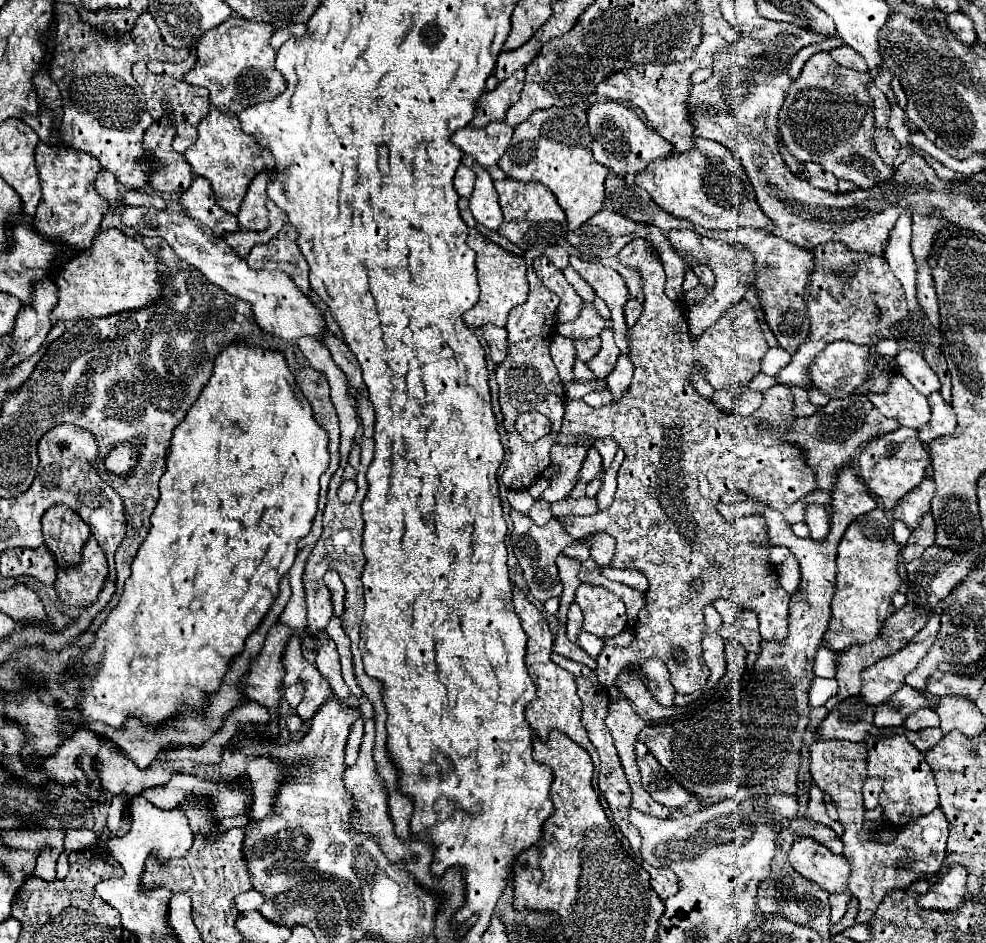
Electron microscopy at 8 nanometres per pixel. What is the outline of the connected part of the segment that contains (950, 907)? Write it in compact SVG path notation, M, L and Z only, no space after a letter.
M953 866L945 872L929 892L921 894L917 906L923 910L957 912L967 898L967 870L963 866Z

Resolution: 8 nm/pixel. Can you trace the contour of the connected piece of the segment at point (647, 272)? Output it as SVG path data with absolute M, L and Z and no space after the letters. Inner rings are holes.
M633 240L633 242L629 242L629 244L617 254L617 260L619 260L621 264L625 264L625 266L629 266L629 268L633 268L633 270L637 270L637 272L641 274L641 286L643 286L643 296L645 299L641 318L639 318L637 324L629 330L629 358L633 360L635 372L633 372L633 382L631 382L627 394L623 394L623 398L621 398L619 402L615 402L615 404L606 405L597 409L587 406L583 400L567 400L567 404L565 404L565 418L563 418L561 430L557 432L557 438L555 438L557 444L561 444L561 446L571 446L571 444L581 444L581 440L579 440L577 436L593 436L593 440L599 440L600 438L607 438L613 435L617 444L619 444L619 448L623 448L623 452L625 452L625 460L623 460L623 464L621 464L621 468L619 468L619 474L617 474L617 476L619 476L619 486L617 486L617 492L615 492L615 500L613 500L613 504L611 504L609 510L599 512L599 514L595 514L595 516L581 516L581 518L565 518L565 516L561 516L561 518L557 518L557 520L561 520L563 530L565 530L571 538L575 538L575 540L577 540L577 538L583 538L583 536L589 536L589 534L595 532L595 530L603 530L603 532L611 534L611 536L617 540L617 552L615 552L615 558L613 558L613 566L617 566L617 568L637 568L637 570L641 570L641 572L647 576L647 580L649 580L649 590L647 590L647 596L645 596L645 608L639 610L639 620L637 620L637 628L635 628L635 640L633 640L629 646L625 646L625 648L621 648L621 646L607 646L607 648L603 648L603 650L599 652L599 656L597 656L597 670L595 670L599 682L601 682L603 686L613 686L615 678L629 666L629 662L639 662L639 660L645 660L645 658L655 656L655 658L661 658L661 660L667 664L667 668L669 668L669 672L671 672L671 682L673 682L677 694L691 694L691 692L701 690L705 686L710 674L709 669L701 658L701 641L703 640L703 636L705 636L703 606L711 604L711 600L728 596L731 602L737 604L741 608L753 610L753 612L757 614L757 618L759 618L759 624L761 624L761 630L759 630L759 632L761 632L763 638L769 638L769 640L777 640L777 638L779 638L779 640L781 640L781 638L787 636L787 596L789 596L789 594L787 594L787 592L783 590L783 586L779 584L774 566L770 562L769 548L771 548L771 544L765 544L765 540L767 540L767 532L765 532L767 526L765 526L765 522L763 522L763 516L755 512L755 514L751 514L749 518L739 518L739 520L735 520L735 522L731 524L715 510L715 504L720 502L721 496L726 492L745 492L749 498L759 500L759 502L767 504L769 508L773 508L773 510L777 510L777 512L783 512L789 504L801 500L805 494L809 494L809 492L815 490L815 474L811 474L811 472L803 466L805 460L803 460L801 452L795 450L795 448L791 448L791 444L783 442L783 440L781 440L781 432L779 432L779 436L775 434L779 428L787 430L787 427L796 419L794 414L794 401L791 400L791 394L789 394L789 390L787 390L785 386L773 386L769 392L765 392L763 406L761 406L753 416L739 416L739 414L721 412L713 402L707 402L703 396L699 396L699 394L695 392L695 388L691 386L689 374L691 374L691 370L695 368L697 362L701 362L701 364L704 365L706 378L713 388L737 392L737 390L747 388L749 382L751 382L751 378L759 374L759 370L761 370L761 368L759 368L759 366L761 366L761 358L763 358L763 354L767 352L769 346L767 346L767 342L765 342L765 338L763 338L763 332L761 332L759 322L755 320L753 308L751 308L747 302L737 302L735 306L731 306L731 308L723 314L723 316L727 318L727 322L721 322L721 318L719 318L719 322L717 322L715 326L709 328L711 332L706 330L701 336L691 336L689 324L687 324L687 318L685 318L685 312L683 312L683 306L679 306L679 304L673 302L673 300L667 300L667 296L665 296L664 288L666 275L661 261L657 258L659 257L655 254L651 254L651 250L649 250L649 246L647 246L645 240ZM759 424L767 424L767 430L759 430ZM711 576L715 576L715 578L725 578L725 580L723 580L723 582L711 582ZM695 578L703 578L703 586L701 586L699 590L693 588L693 580L695 580ZM675 648L681 648L681 650L683 650L683 658L685 658L685 662L679 664L679 666L673 666L673 650L675 650Z

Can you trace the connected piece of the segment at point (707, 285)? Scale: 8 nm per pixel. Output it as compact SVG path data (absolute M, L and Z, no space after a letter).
M698 264L693 267L693 271L698 276L701 286L703 286L707 292L711 292L713 286L715 286L715 276L713 276L710 268L705 264Z

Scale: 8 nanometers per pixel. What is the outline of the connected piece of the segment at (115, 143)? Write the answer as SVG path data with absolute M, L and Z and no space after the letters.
M149 12L139 16L137 24L131 32L121 36L105 36L95 26L77 18L75 24L57 24L57 40L55 40L55 60L51 62L51 78L57 82L61 100L63 100L63 120L59 126L61 142L69 148L77 148L89 152L99 160L103 168L115 174L115 178L131 190L143 190L149 182L149 172L155 170L155 160L149 152L143 150L143 134L155 122L146 109L144 94L132 76L132 67L137 62L165 60L179 64L189 56L189 48L173 50L167 48L159 36L159 28Z

